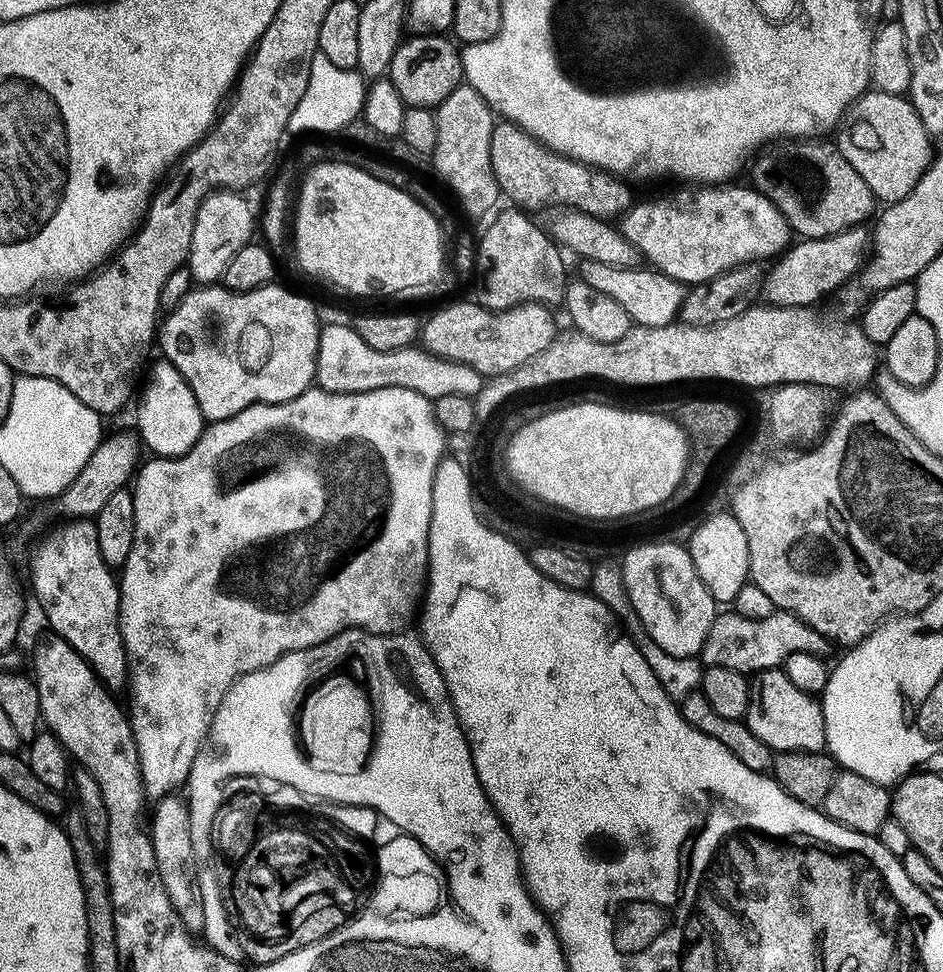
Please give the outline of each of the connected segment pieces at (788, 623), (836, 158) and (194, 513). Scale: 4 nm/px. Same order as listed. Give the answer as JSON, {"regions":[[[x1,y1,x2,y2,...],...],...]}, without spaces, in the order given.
{"regions":[[[734,610,717,611,714,622,710,626,710,634,706,634,706,642,701,646,698,656,709,668,722,666,728,670,755,674,765,672,768,668,783,665,790,654,805,652,821,658,827,657,830,642,818,630,814,630,802,618,789,612,779,610,772,612,770,618,742,618]],[[789,138,773,142,751,161,751,187,781,211,797,237,806,240,826,238,861,227,872,207,878,204,862,174,842,158,835,143,824,142,820,138]],[[313,386,313,387,311,387,311,388,308,388,308,389,307,389,307,390,306,390,306,391,304,391,304,392,303,392,303,393,302,393,302,394,298,394,298,398,294,398,294,399,293,399,293,400,287,400,287,401,286,401,286,402,282,402,282,403,281,403,281,404,251,404,251,405,250,405,250,407,249,407,249,408,247,408,247,409,246,409,246,410,242,410,242,411,241,411,241,412,239,412,239,413,238,413,238,414,234,414,234,415,233,415,233,416,231,416,231,417,230,417,230,418,226,418,226,419,225,419,225,420,218,420,218,421,215,421,215,422,212,422,212,423,209,423,209,424,208,424,208,425,207,425,207,427,205,427,205,430,204,430,204,432,203,432,203,433,202,433,202,434,201,434,201,436,200,436,200,437,198,437,198,438,197,438,197,439,196,439,196,441,195,441,195,442,194,442,194,446,193,446,193,448,192,448,192,449,190,449,190,450,189,450,189,452,188,452,188,453,186,453,186,454,185,454,185,456,180,456,180,457,174,457,174,458,170,458,170,457,164,457,164,456,162,456,162,457,159,457,159,458,149,458,149,459,150,459,150,460,148,460,148,461,146,461,146,460,147,460,147,459,145,459,145,460,144,460,144,461,143,461,143,463,141,463,141,464,140,464,140,465,139,465,139,468,138,468,138,471,137,471,137,472,136,472,136,473,135,473,135,476,134,476,134,485,135,485,135,484,136,484,136,488,135,488,135,487,133,487,133,488,132,488,132,489,131,489,131,493,132,493,132,497,133,497,133,498,134,498,134,526,135,526,135,528,134,528,134,542,133,542,133,543,132,543,132,546,131,546,131,548,130,548,130,554,129,554,129,555,128,555,128,557,127,557,127,558,126,558,126,562,125,562,125,563,124,563,124,567,123,567,123,569,122,569,122,571,121,571,121,572,120,572,120,573,119,573,119,576,118,576,118,583,119,583,119,586,120,586,120,629,121,629,121,630,122,630,122,636,123,636,123,638,124,638,124,649,126,649,126,651,128,651,128,662,129,662,129,665,130,665,130,689,131,689,131,688,132,688,132,704,133,704,133,708,130,708,130,719,131,719,131,721,132,721,132,733,133,733,133,734,134,734,134,738,135,738,135,739,136,739,136,745,137,745,137,746,138,746,138,758,139,758,139,759,140,759,140,773,141,773,141,774,142,774,142,782,143,782,143,783,144,783,144,795,145,795,145,797,147,797,147,799,148,799,148,800,149,800,149,801,152,801,152,802,157,802,157,801,160,801,160,800,161,800,161,799,162,799,162,797,163,797,163,796,167,796,167,795,169,795,169,794,172,794,172,793,175,793,175,792,176,792,176,791,177,791,177,789,179,789,179,788,176,788,176,787,178,787,178,786,179,786,179,784,180,784,180,787,181,787,181,785,183,785,183,784,184,784,184,783,185,783,185,781,187,781,187,779,188,779,188,775,190,775,190,773,191,773,191,772,192,772,192,771,193,771,193,770,194,770,194,769,195,769,195,768,196,768,196,767,197,767,197,763,196,763,196,755,198,755,198,754,199,754,199,753,200,753,200,748,201,748,201,746,202,746,202,745,203,745,203,744,204,744,204,743,205,743,205,742,206,742,206,741,207,741,207,738,208,738,208,731,209,731,209,730,210,730,210,726,211,726,211,725,212,725,212,719,213,719,213,718,214,718,214,714,215,714,215,713,216,713,216,711,217,711,217,710,218,710,218,706,219,706,219,705,220,705,220,703,221,703,221,702,222,702,222,698,226,698,226,694,227,694,227,693,228,693,228,691,229,691,229,690,230,690,230,686,234,686,234,682,235,682,235,681,236,681,236,680,239,680,239,679,240,679,240,677,242,677,242,676,245,676,245,674,246,674,246,673,247,673,247,672,253,672,253,671,254,671,254,670,258,670,258,669,259,669,259,668,265,668,265,667,266,667,266,666,270,666,270,665,271,665,271,664,272,664,272,663,274,663,274,661,275,661,275,660,277,660,277,659,278,659,278,658,282,658,282,657,283,657,283,656,285,656,285,655,286,655,286,654,290,654,290,653,291,653,291,652,297,652,297,651,298,651,298,650,306,650,306,649,307,649,307,648,313,648,313,647,314,647,314,646,318,646,318,645,319,645,319,644,321,644,321,643,322,643,322,642,326,642,326,641,327,641,327,640,329,640,329,639,330,639,330,638,334,638,334,637,335,637,335,636,336,636,336,635,337,635,337,634,338,634,338,633,340,633,340,632,347,632,347,631,349,631,349,630,363,630,363,631,366,631,366,632,373,632,373,633,374,633,374,634,378,634,378,635,379,635,379,636,394,636,394,635,397,635,397,634,400,634,400,633,403,633,403,632,404,632,404,631,405,631,405,630,408,630,408,629,411,629,411,628,408,628,408,627,410,627,410,626,411,626,411,624,412,624,412,619,414,619,414,618,415,618,415,616,416,616,416,619,417,619,417,616,418,616,418,613,419,613,419,612,420,612,420,611,421,611,421,608,422,608,422,601,423,601,423,599,424,599,424,597,425,597,425,595,426,595,426,589,427,589,427,586,428,586,428,531,429,531,429,530,430,530,430,518,431,518,431,517,432,517,432,479,433,479,433,478,434,478,434,474,435,474,435,473,436,473,436,465,437,465,437,463,438,463,438,460,437,460,437,457,439,457,439,456,440,456,440,455,441,455,441,453,440,453,440,454,439,454,439,452,440,452,440,448,439,448,439,446,438,446,438,445,436,445,436,432,437,432,437,429,436,429,436,428,435,428,435,427,434,427,434,425,435,425,435,424,436,424,436,423,437,423,437,421,436,421,436,415,435,415,435,413,434,413,434,412,433,412,433,401,431,401,431,400,429,400,429,399,428,399,428,397,426,397,426,396,423,396,423,395,422,395,422,394,418,394,418,393,417,393,417,392,415,392,415,391,414,391,414,390,406,390,406,389,405,389,405,388,379,388,379,389,378,389,378,390,370,390,370,391,369,391,369,392,327,392,327,391,326,391,326,389,324,389,324,388,321,388,321,387,319,387,319,386]]]}

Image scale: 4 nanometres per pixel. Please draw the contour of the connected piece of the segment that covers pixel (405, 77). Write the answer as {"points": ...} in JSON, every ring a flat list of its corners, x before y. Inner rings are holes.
{"points":[[412,34,401,40,386,76,394,82,394,90,398,90,407,107,435,110,464,80,461,49,448,38,444,34]]}

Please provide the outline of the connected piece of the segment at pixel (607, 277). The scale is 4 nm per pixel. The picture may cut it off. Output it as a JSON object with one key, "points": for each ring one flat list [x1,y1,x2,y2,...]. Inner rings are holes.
{"points":[[580,260,578,266,580,266,579,280,590,286,590,290,598,290,606,294,606,298,614,298,614,302,618,302,618,306,622,306,622,310,630,314,633,325,641,328,657,328,673,323,679,317,686,288,664,272,658,272,651,266,619,268,593,260]]}

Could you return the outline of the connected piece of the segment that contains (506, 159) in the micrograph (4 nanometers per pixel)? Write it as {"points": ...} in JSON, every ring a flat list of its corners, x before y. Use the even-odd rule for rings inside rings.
{"points":[[501,119,493,123,490,134,490,166,501,193,507,199,509,196,512,199,509,201,521,210,573,208,576,212,585,212,599,220,611,221,623,216,634,203,633,185,627,179,558,154,519,128,512,120]]}

